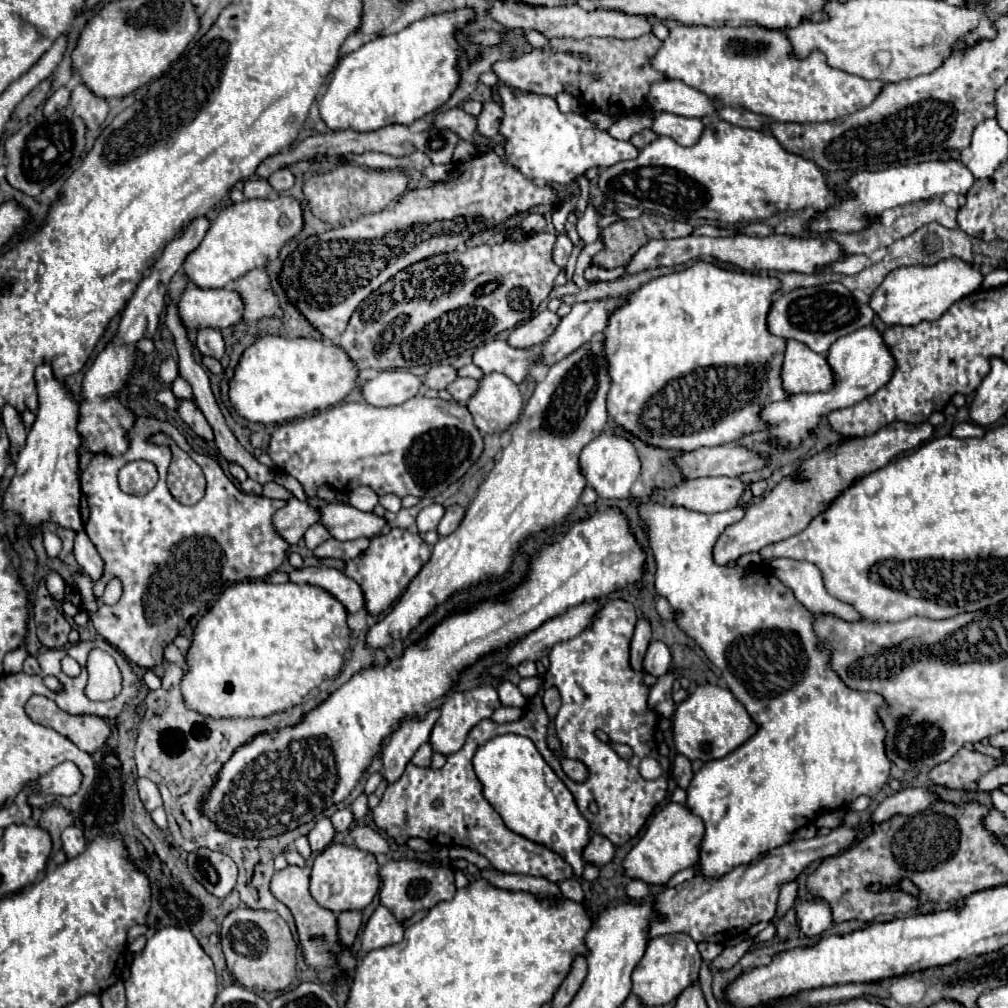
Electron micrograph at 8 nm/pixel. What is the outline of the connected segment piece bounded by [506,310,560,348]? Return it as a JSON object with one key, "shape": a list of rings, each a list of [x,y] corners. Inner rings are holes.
{"shape":[[[542,310],[532,320],[516,326],[510,332],[510,336],[508,336],[506,342],[512,348],[532,348],[532,346],[540,346],[544,340],[548,340],[548,336],[554,332],[554,328],[556,328],[558,322],[560,322],[560,318],[554,312]]]}

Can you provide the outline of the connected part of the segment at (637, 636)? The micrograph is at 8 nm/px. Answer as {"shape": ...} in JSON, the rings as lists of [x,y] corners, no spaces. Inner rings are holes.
{"shape":[[[640,618],[636,624],[636,630],[634,630],[632,644],[630,644],[630,664],[634,670],[642,668],[642,660],[644,660],[644,654],[648,650],[650,636],[652,636],[652,628],[650,628],[648,620]]]}

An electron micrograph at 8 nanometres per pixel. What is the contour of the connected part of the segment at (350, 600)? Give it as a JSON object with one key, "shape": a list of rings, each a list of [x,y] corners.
{"shape":[[[322,566],[298,568],[290,572],[290,582],[312,584],[312,586],[328,590],[336,600],[342,602],[348,614],[354,614],[356,610],[364,608],[364,596],[360,586],[336,568],[322,568]]]}

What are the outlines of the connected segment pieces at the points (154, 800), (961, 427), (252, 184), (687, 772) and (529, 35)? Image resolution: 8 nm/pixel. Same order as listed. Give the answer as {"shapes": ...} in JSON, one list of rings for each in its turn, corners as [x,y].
{"shapes":[[[[138,778],[138,790],[140,790],[140,800],[144,804],[144,808],[148,812],[152,812],[154,808],[162,806],[162,798],[160,798],[160,792],[156,788],[156,784],[148,778]]],[[[963,422],[954,427],[954,429],[952,430],[952,435],[961,439],[972,437],[981,438],[982,436],[984,436],[985,432],[985,428],[981,426],[978,426],[971,422]]],[[[254,178],[254,180],[244,182],[244,196],[246,198],[268,198],[270,194],[272,194],[272,186],[268,184],[268,180]]],[[[676,756],[672,776],[674,776],[674,780],[680,788],[688,788],[694,774],[692,774],[692,768],[690,768],[690,760],[686,756]]],[[[524,30],[524,40],[534,48],[534,50],[548,50],[550,42],[536,30]]]]}

